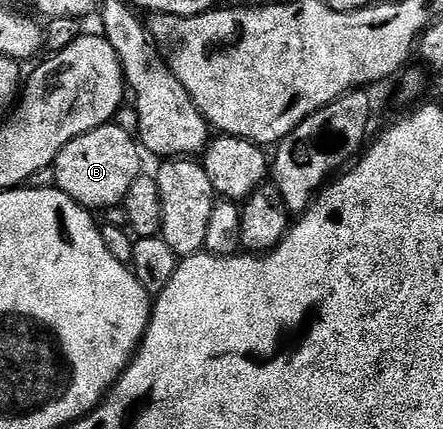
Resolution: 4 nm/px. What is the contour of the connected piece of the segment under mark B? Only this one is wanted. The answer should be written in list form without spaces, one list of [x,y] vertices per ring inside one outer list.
[[[109,124],[86,132],[58,152],[54,163],[56,172],[55,189],[70,196],[79,206],[89,211],[107,211],[109,207],[123,203],[130,184],[142,173],[140,166],[141,147],[133,135],[127,134],[121,126]]]

